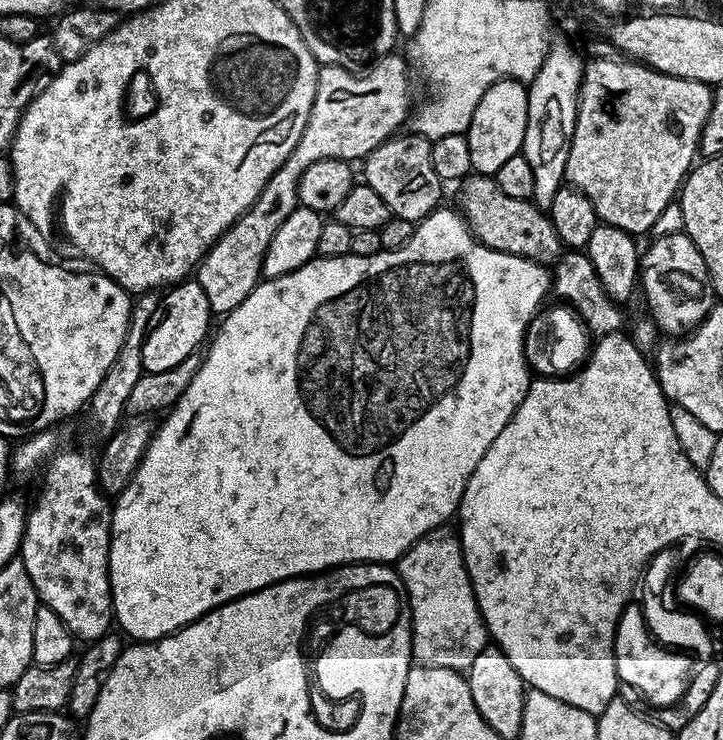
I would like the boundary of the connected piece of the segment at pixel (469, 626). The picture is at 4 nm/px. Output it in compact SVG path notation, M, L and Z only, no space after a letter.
M445 526L430 530L421 540L414 542L414 546L410 546L410 550L405 556L401 556L398 561L398 571L400 573L400 582L402 591L408 595L408 610L412 617L412 659L416 664L422 666L442 666L446 670L454 670L455 672L464 672L474 662L474 658L478 658L478 654L482 654L482 650L489 647L490 637L488 628L484 624L484 619L480 613L480 607L476 601L476 595L472 589L470 582L470 574L466 570L466 562L464 561L464 551L460 545L460 537L455 531L451 532L451 527Z

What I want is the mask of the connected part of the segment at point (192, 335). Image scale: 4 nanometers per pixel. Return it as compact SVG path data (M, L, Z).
M195 278L169 287L163 293L158 307L152 312L152 320L148 324L148 333L142 342L142 366L146 372L170 370L182 362L182 358L193 355L200 343L205 343L209 335L208 323L214 319L210 302L206 302L206 294Z

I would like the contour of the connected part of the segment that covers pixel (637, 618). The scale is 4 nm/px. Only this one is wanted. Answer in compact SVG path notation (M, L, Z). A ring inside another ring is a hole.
M629 602L616 627L616 674L619 683L629 684L634 691L641 692L652 706L664 708L682 698L693 671L693 661L683 651L665 647L654 639L644 620L641 605Z

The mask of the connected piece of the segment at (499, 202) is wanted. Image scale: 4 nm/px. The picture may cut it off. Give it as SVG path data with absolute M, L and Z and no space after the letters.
M488 174L465 176L463 180L459 181L458 188L460 188L460 193L456 196L457 202L460 203L458 211L464 217L468 228L472 231L472 235L476 237L478 243L486 245L490 250L521 256L545 266L555 265L556 261L560 259L562 255L560 235L558 230L554 230L552 218L545 209L540 208L532 200L510 198L510 194L505 194L502 186L498 186L496 179Z

